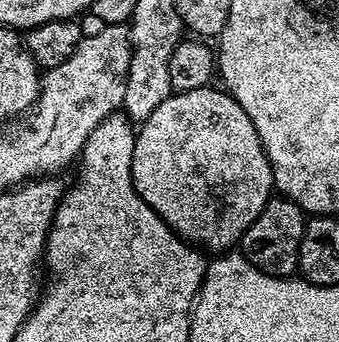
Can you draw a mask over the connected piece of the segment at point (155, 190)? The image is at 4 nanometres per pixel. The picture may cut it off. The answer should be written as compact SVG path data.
M217 85L176 92L168 95L158 105L155 113L151 113L151 117L147 117L144 123L140 124L137 131L131 173L133 174L133 184L139 193L139 197L143 197L143 201L147 201L147 205L151 205L151 209L155 209L157 216L174 233L180 235L186 243L194 244L206 252L213 251L212 253L225 253L230 249L236 248L240 244L243 233L263 213L263 209L269 203L275 191L273 186L273 166L269 164L269 158L263 149L259 133L255 133L255 125L251 121L251 117L247 117L247 113L243 113L243 105L239 105L239 101L232 99L228 91Z

